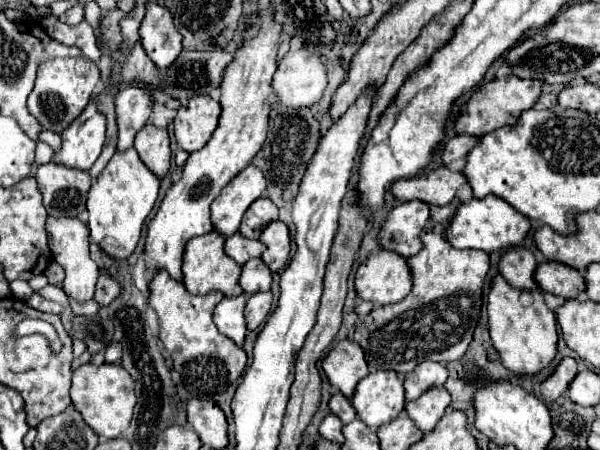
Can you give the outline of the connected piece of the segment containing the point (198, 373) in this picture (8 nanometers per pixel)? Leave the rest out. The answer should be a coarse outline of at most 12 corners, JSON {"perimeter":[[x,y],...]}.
{"perimeter":[[149,285],[161,341],[195,397],[235,383],[245,351],[211,319],[223,293]]}

